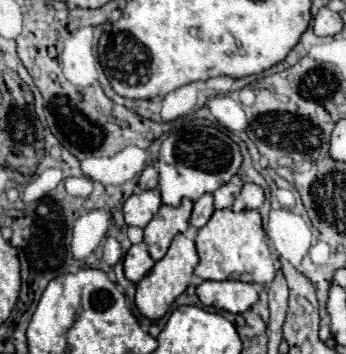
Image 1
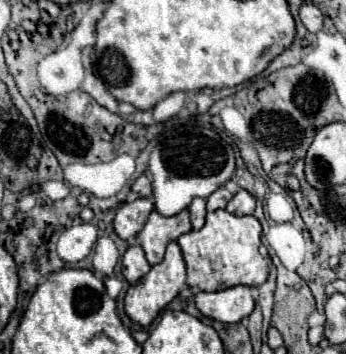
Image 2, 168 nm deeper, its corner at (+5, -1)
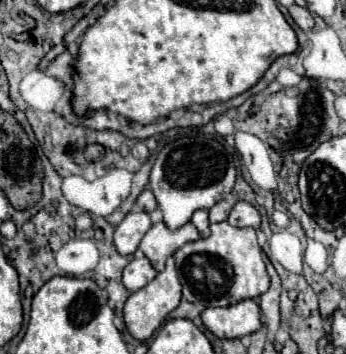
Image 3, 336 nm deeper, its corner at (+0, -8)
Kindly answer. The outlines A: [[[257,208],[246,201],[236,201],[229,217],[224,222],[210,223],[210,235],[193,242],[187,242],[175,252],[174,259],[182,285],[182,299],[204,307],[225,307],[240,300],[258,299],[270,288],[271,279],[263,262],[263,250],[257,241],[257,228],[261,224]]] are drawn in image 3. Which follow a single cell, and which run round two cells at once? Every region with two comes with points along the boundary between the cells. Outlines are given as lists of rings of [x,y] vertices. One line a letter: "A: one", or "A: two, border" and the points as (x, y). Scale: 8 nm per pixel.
A: two, border (226, 221), (238, 227), (249, 226), (255, 228)

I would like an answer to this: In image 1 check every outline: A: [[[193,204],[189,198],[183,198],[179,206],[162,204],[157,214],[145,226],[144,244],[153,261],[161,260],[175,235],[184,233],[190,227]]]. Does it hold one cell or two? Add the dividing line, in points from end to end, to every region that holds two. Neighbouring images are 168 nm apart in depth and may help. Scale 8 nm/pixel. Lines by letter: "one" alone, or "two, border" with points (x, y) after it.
A: one

